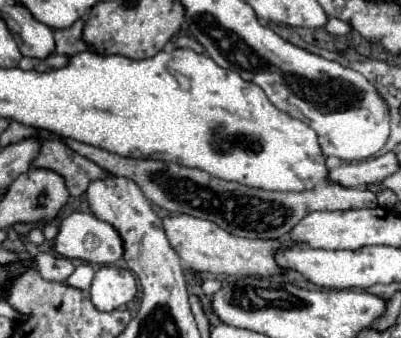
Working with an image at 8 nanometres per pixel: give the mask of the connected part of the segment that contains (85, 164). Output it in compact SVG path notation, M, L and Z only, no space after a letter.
M49 139L41 143L39 155L33 159L31 167L51 169L63 175L67 189L73 197L79 197L81 193L85 193L91 181L105 177L105 171L99 169L93 161L77 155L57 139Z

